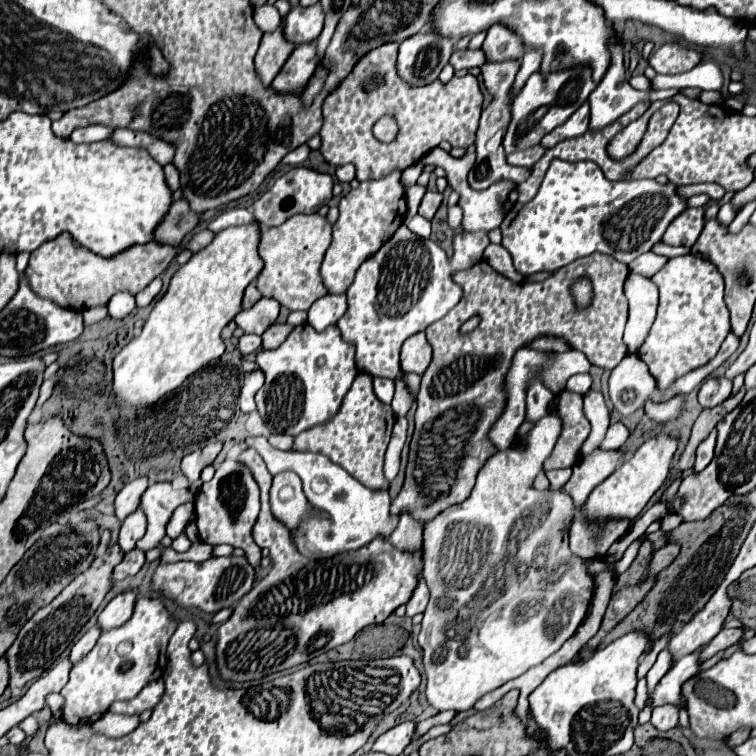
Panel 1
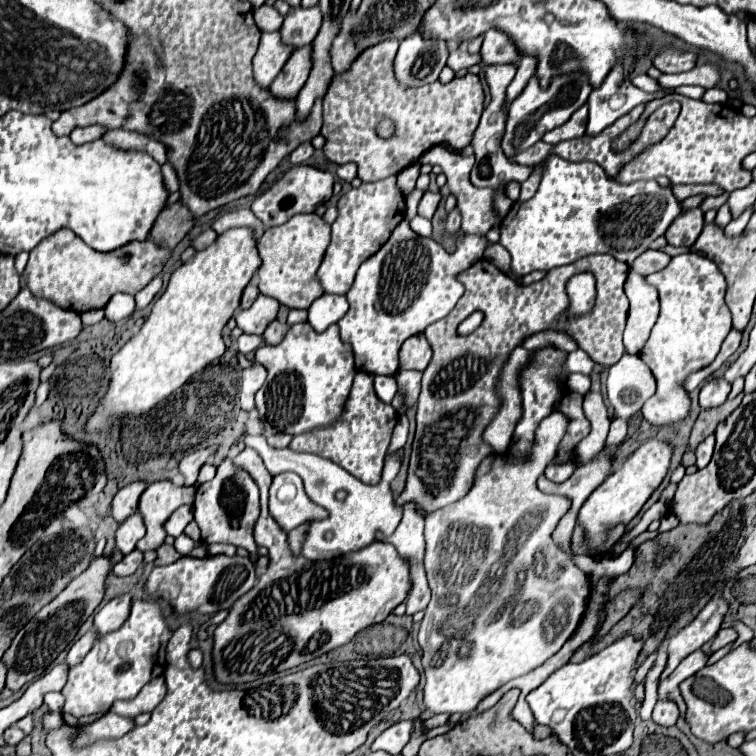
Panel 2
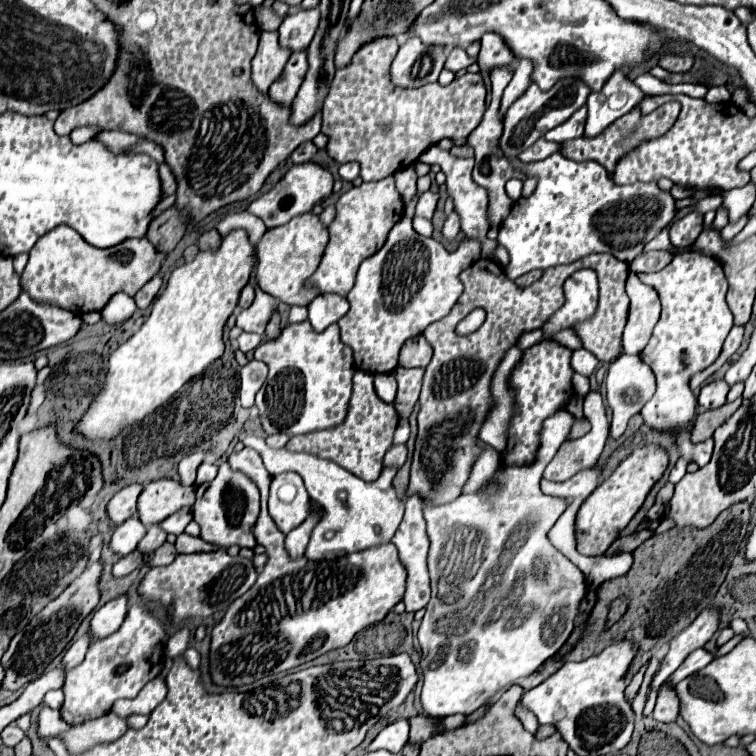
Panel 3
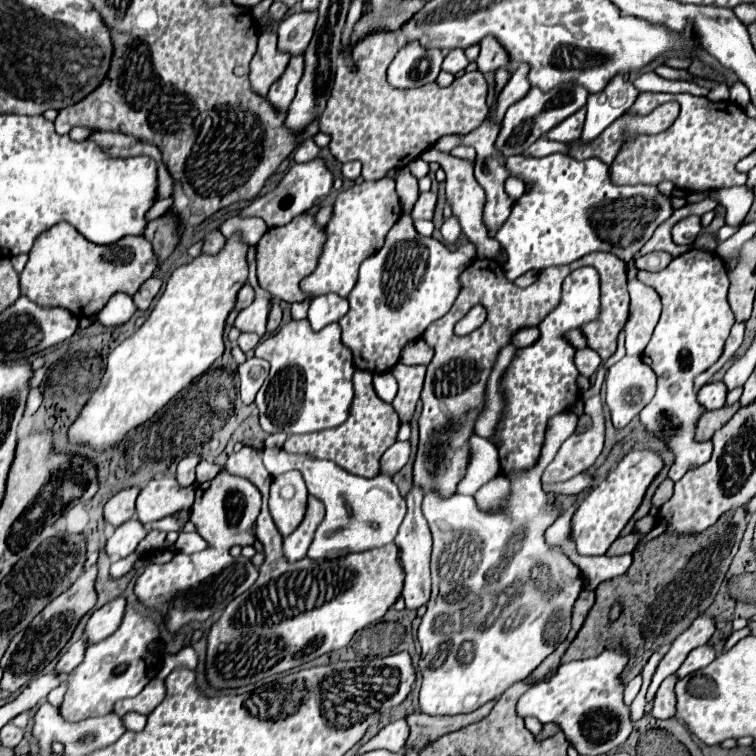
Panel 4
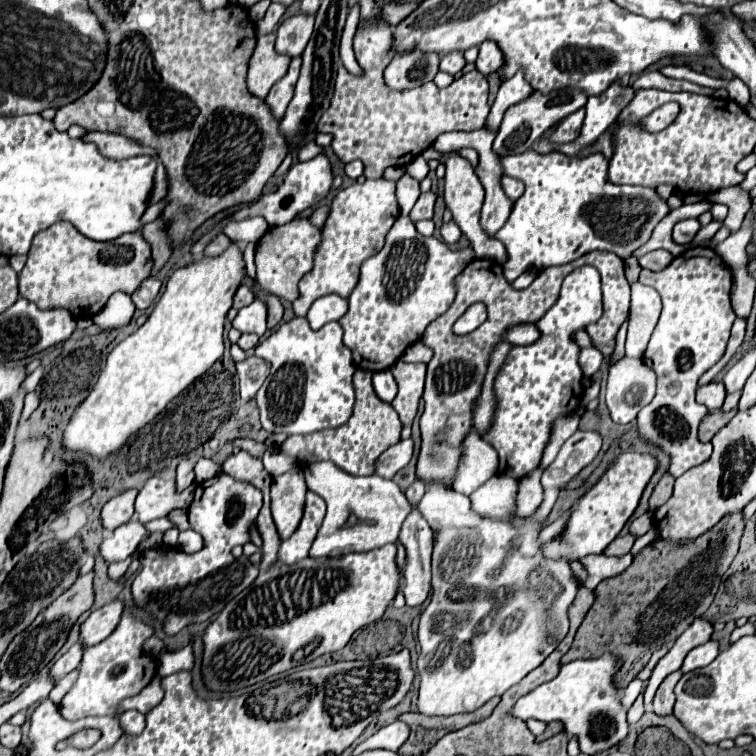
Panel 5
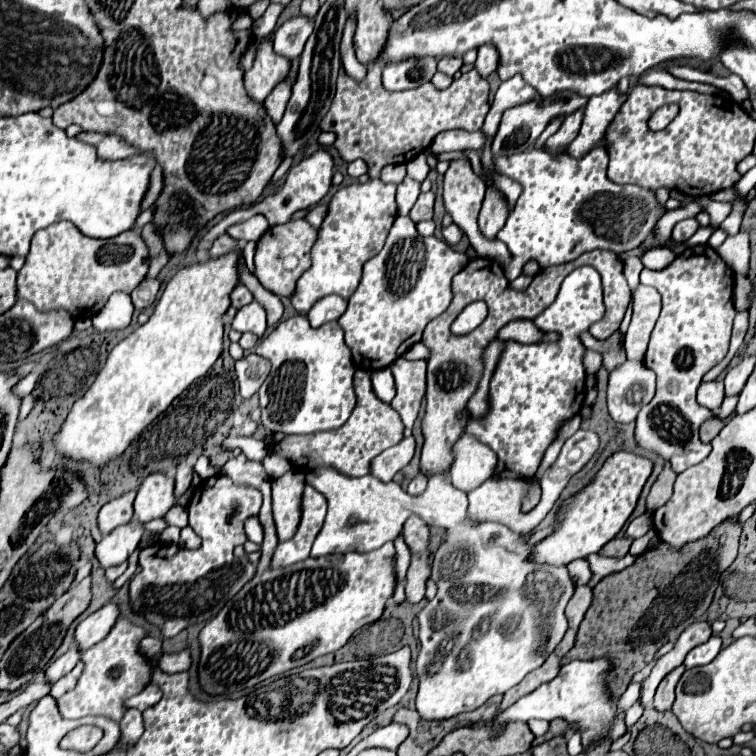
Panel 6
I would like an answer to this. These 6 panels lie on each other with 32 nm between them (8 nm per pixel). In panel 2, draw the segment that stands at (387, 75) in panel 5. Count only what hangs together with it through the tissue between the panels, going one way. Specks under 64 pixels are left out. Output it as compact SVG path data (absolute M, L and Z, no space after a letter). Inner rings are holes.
M412 34L400 42L400 50L394 60L394 76L404 86L424 86L438 80L440 70L446 66L448 46L436 44L436 40L422 40L418 34Z

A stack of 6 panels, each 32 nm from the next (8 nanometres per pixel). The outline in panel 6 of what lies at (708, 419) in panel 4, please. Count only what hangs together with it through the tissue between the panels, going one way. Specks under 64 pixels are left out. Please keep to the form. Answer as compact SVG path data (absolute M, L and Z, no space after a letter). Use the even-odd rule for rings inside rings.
M714 418L714 420L710 420L710 422L704 422L704 426L700 428L700 439L704 443L710 443L712 438L720 432L720 428L726 424L728 420L718 420L718 418Z

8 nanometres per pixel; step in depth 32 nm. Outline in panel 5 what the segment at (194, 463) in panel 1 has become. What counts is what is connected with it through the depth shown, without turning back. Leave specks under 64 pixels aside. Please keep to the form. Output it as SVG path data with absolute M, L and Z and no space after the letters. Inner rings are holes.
M182 460L178 464L178 474L176 474L176 490L182 492L194 482L194 464L188 460Z

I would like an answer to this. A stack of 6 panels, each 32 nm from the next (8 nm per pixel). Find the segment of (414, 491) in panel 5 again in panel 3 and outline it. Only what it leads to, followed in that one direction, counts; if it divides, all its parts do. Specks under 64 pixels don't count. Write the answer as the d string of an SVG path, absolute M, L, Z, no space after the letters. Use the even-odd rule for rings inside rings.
M412 494L406 498L406 514L404 514L404 520L402 520L398 532L394 534L392 542L396 544L396 548L400 552L400 560L408 572L406 592L404 592L406 612L418 612L430 600L430 576L428 576L428 562L426 562L430 544L428 544L428 534L426 534L426 520L422 516L422 496L420 494Z

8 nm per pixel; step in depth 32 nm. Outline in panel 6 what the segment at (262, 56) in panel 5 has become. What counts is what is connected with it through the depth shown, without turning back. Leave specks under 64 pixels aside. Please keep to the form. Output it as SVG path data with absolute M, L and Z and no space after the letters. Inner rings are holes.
M262 38L254 66L244 74L244 86L248 96L262 104L266 96L274 90L276 84L280 84L290 72L290 60L284 60L284 56L278 56L272 50L272 40Z

